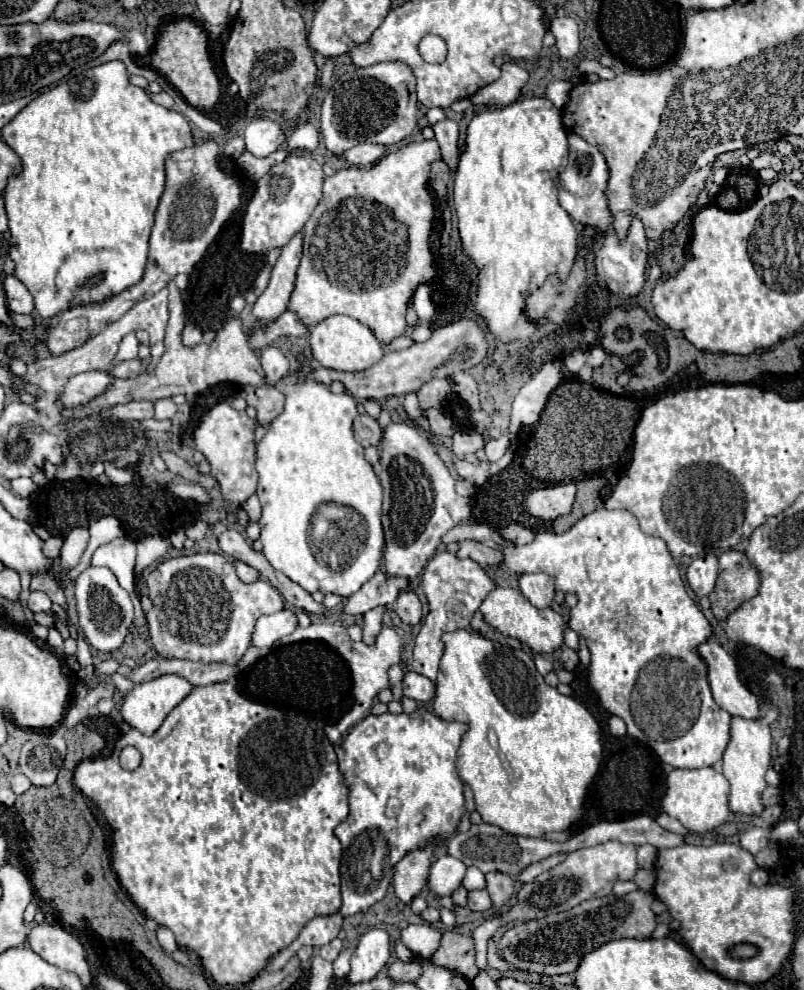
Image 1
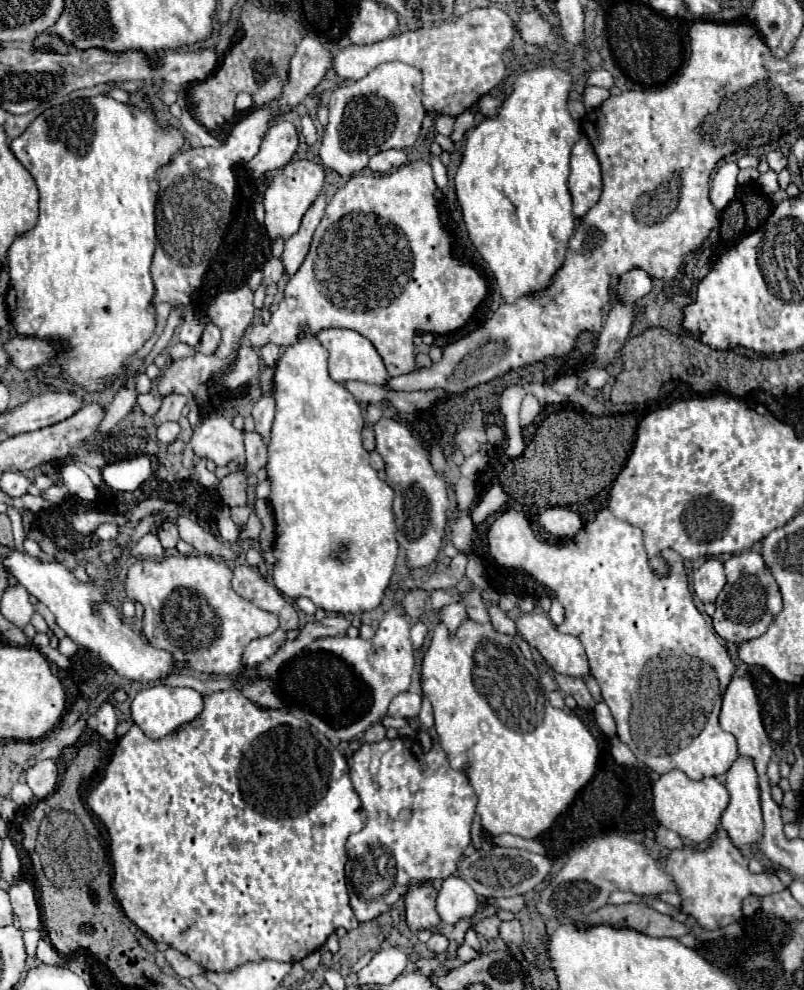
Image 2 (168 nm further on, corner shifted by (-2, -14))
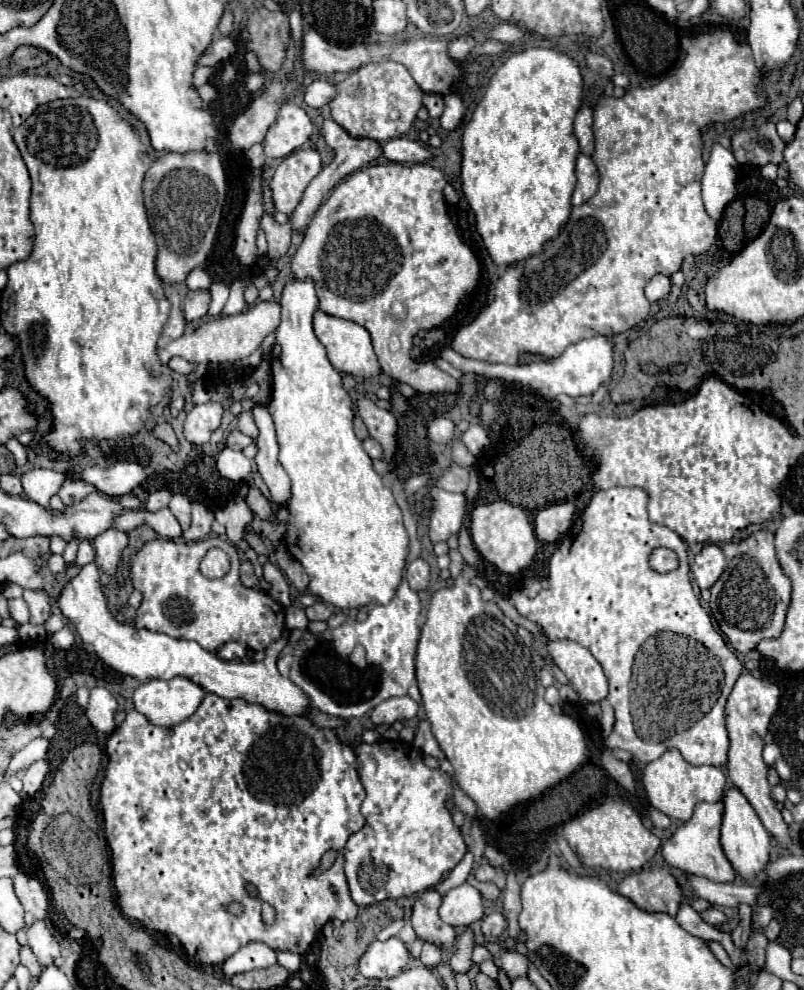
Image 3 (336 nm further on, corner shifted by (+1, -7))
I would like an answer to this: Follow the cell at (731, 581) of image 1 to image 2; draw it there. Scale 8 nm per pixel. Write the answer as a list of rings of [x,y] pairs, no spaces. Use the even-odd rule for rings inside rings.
[[[755,550],[733,554],[725,560],[727,586],[717,596],[717,610],[713,614],[713,628],[717,634],[731,644],[741,644],[745,640],[759,638],[767,632],[773,618],[783,610],[783,600],[775,578],[763,562],[763,556]]]

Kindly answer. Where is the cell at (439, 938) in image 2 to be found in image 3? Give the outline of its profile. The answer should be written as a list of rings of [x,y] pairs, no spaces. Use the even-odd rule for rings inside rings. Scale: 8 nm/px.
[[[424,943],[422,947],[422,953],[420,953],[420,961],[426,965],[426,967],[436,967],[442,959],[442,953],[440,953],[440,947],[436,943]]]

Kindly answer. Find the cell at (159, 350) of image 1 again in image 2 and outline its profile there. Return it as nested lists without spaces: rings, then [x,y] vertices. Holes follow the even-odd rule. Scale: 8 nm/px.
[[[178,342],[170,347],[169,353],[171,359],[176,360],[179,358],[190,356],[194,354],[195,351],[196,351],[195,347]]]

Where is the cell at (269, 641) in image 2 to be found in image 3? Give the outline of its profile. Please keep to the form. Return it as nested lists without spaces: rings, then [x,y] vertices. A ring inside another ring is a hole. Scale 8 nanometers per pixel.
[[[226,643],[224,647],[218,649],[218,657],[220,657],[220,659],[226,659],[226,661],[228,661],[228,659],[240,661],[240,659],[244,659],[248,653],[250,653],[250,649],[244,647],[242,643]]]

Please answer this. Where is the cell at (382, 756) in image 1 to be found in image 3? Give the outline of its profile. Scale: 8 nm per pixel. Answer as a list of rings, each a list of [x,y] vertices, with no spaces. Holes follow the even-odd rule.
[[[380,741],[380,743],[374,743],[374,745],[362,743],[358,749],[362,751],[362,753],[358,755],[358,775],[360,775],[360,781],[362,781],[362,785],[364,785],[364,789],[366,789],[366,797],[364,797],[364,801],[362,801],[362,815],[366,817],[366,825],[364,825],[358,833],[354,833],[354,835],[348,839],[346,847],[342,849],[342,855],[346,857],[344,869],[346,869],[346,877],[348,877],[352,901],[354,901],[356,905],[364,907],[364,905],[372,905],[372,903],[378,903],[378,901],[384,901],[384,899],[398,899],[398,897],[402,897],[402,895],[416,895],[416,893],[422,893],[422,891],[434,887],[434,885],[442,879],[442,875],[448,873],[448,871],[452,871],[452,869],[458,865],[458,861],[464,857],[464,853],[466,853],[466,843],[464,843],[464,837],[462,837],[460,827],[458,827],[458,825],[454,823],[454,819],[452,819],[452,811],[450,811],[448,805],[446,805],[446,801],[452,797],[452,777],[450,777],[448,773],[444,773],[442,769],[430,769],[430,767],[424,763],[422,753],[420,753],[412,743]]]

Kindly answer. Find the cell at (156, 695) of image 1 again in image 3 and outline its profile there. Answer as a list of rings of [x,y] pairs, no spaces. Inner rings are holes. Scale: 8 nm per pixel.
[[[174,677],[170,681],[152,679],[134,691],[134,707],[152,725],[172,727],[188,719],[200,705],[204,689],[190,679]]]

